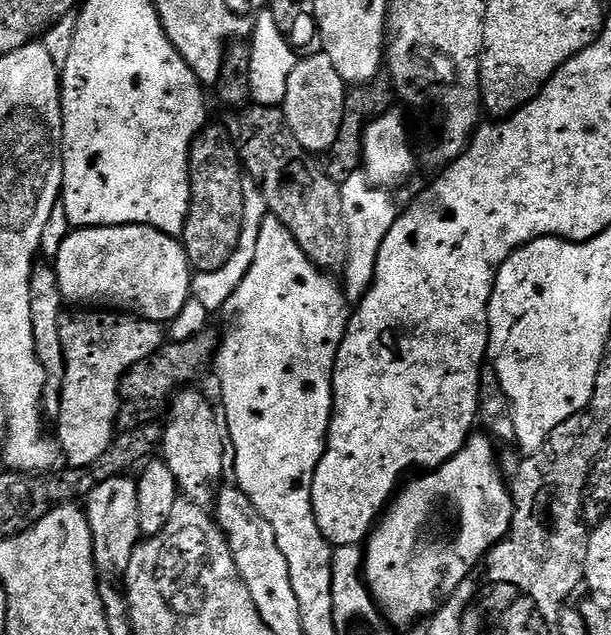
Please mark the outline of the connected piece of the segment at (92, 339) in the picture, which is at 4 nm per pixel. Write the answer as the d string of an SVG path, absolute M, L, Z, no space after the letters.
M71 308L60 315L59 332L65 374L63 391L59 393L57 446L62 457L67 457L68 467L91 468L117 433L115 417L121 414L119 381L136 364L158 354L165 345L165 330L158 322L126 312Z

